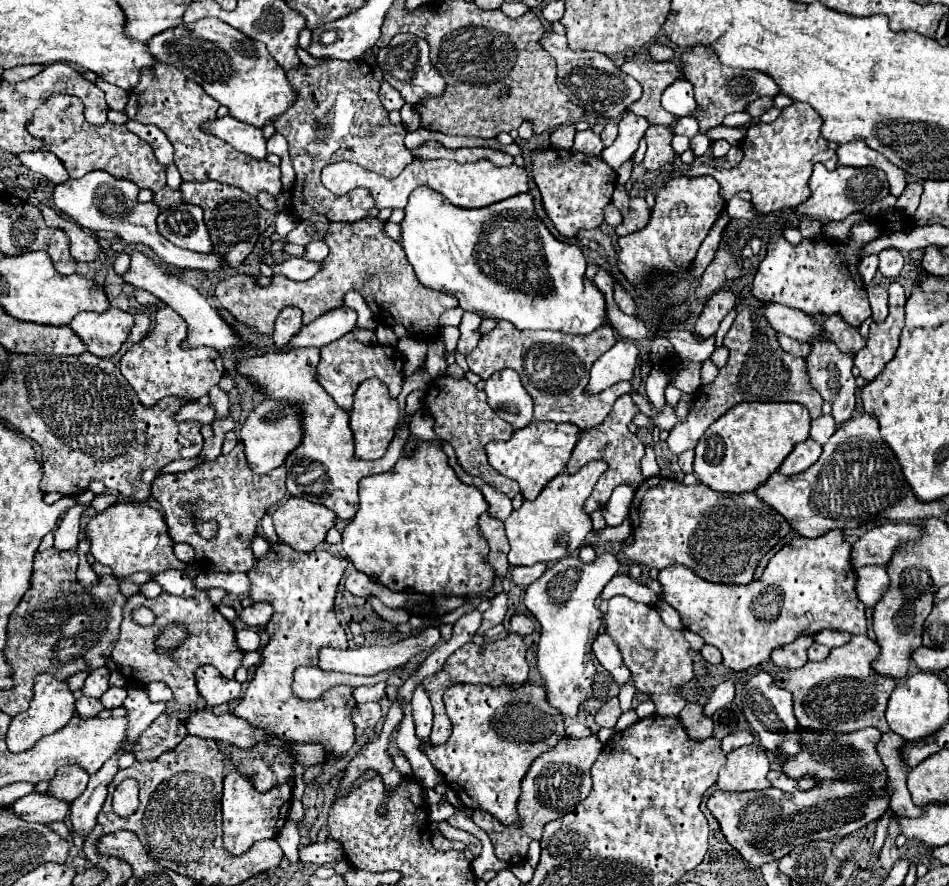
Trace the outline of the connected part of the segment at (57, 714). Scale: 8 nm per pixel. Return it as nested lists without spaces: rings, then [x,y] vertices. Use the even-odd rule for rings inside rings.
[[[42,673],[36,677],[36,685],[34,685],[34,699],[30,703],[30,709],[12,717],[12,723],[8,727],[8,735],[6,735],[6,743],[8,743],[8,751],[12,753],[22,753],[28,751],[38,739],[56,733],[58,729],[62,729],[74,715],[74,695],[68,687],[66,681],[58,681],[48,673]]]

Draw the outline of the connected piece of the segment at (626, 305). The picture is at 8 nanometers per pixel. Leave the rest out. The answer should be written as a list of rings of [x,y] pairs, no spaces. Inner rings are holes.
[[[620,279],[614,281],[614,301],[616,301],[616,305],[620,307],[622,313],[626,313],[626,315],[634,315],[634,309],[636,309],[634,299],[632,299],[632,295],[628,293],[628,289],[620,283]]]

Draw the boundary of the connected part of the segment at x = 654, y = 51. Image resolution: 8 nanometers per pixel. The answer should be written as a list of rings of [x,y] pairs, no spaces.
[[[650,45],[650,55],[654,61],[670,61],[674,57],[674,51],[664,45]]]

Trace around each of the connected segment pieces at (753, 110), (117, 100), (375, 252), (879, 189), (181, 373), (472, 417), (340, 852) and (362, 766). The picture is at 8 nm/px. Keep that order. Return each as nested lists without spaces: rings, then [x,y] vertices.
[[[760,97],[760,99],[756,99],[754,103],[750,103],[746,111],[748,111],[754,119],[760,119],[760,115],[762,115],[764,111],[768,111],[768,109],[772,109],[772,97]]]
[[[96,79],[96,85],[106,93],[106,103],[108,103],[110,109],[114,109],[114,111],[124,111],[126,103],[128,103],[128,91],[120,89],[120,87],[116,87],[116,85],[110,85],[110,83],[102,81],[102,79]]]
[[[366,217],[358,223],[330,223],[324,241],[330,245],[330,255],[324,259],[324,269],[316,277],[298,283],[284,275],[274,275],[268,287],[260,287],[248,275],[232,275],[216,285],[220,305],[240,323],[262,335],[272,335],[274,321],[284,307],[300,307],[302,325],[308,325],[320,315],[342,307],[344,293],[358,291],[376,315],[378,323],[390,327],[400,323],[408,333],[422,339],[434,337],[438,333],[438,317],[446,309],[458,307],[456,297],[432,291],[416,279],[404,249],[384,233],[384,223],[378,217]]]
[[[820,163],[814,165],[814,173],[810,177],[810,189],[812,189],[812,197],[800,207],[796,207],[796,217],[810,217],[810,219],[820,219],[820,221],[824,219],[842,221],[850,213],[860,211],[866,205],[870,205],[872,199],[880,201],[890,193],[890,185],[888,185],[884,171],[876,167],[856,167],[854,169],[854,167],[838,165],[834,171],[828,171]]]
[[[144,289],[134,291],[136,301],[142,307],[156,307],[156,319],[154,319],[154,329],[132,349],[122,357],[120,361],[120,371],[126,377],[126,381],[132,385],[136,391],[140,403],[144,407],[156,405],[160,399],[176,395],[176,397],[190,397],[190,399],[200,399],[210,391],[214,383],[218,383],[224,375],[224,365],[222,365],[222,355],[214,347],[198,347],[198,349],[182,349],[180,343],[186,339],[188,325],[184,319],[172,311],[162,301],[156,301],[152,293]]]
[[[442,375],[440,379],[434,381],[434,387],[432,385],[428,387],[426,397],[424,397],[424,405],[426,405],[426,411],[430,413],[430,417],[434,419],[434,433],[454,447],[458,465],[468,475],[484,479],[488,485],[500,489],[502,493],[506,493],[512,499],[518,493],[518,483],[510,481],[508,477],[502,477],[498,471],[492,471],[492,467],[488,465],[488,457],[484,453],[484,447],[492,439],[508,439],[514,429],[510,423],[502,421],[490,409],[490,405],[486,403],[484,391],[476,389],[476,385],[472,385],[466,379],[454,379],[454,377]]]
[[[336,841],[328,843],[308,843],[300,845],[300,861],[302,863],[316,863],[316,865],[332,865],[344,859],[344,849]]]
[[[394,701],[394,705],[390,707],[386,721],[384,721],[384,729],[378,735],[378,739],[374,739],[372,743],[364,745],[356,757],[346,765],[344,777],[336,789],[336,795],[346,795],[352,787],[354,781],[364,775],[366,771],[374,771],[382,777],[384,781],[384,789],[390,793],[398,787],[398,783],[404,781],[404,775],[394,767],[392,757],[388,755],[388,743],[390,743],[390,735],[396,729],[396,725],[402,721],[402,705],[398,701]]]

